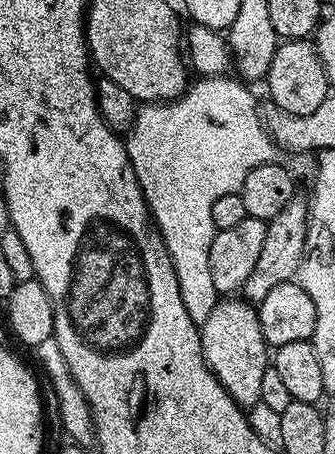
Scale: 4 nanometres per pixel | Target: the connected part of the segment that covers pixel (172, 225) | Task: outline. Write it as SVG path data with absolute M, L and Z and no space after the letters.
M233 75L201 77L194 80L175 101L145 103L138 108L132 133L125 141L125 150L131 167L145 196L145 204L153 214L153 223L161 233L169 252L179 291L183 295L183 307L195 322L202 322L215 311L219 295L211 283L211 243L214 227L209 212L215 199L228 193L241 192L243 171L256 165L267 165L274 160L275 146L269 132L262 128L257 114L258 98L248 84Z

